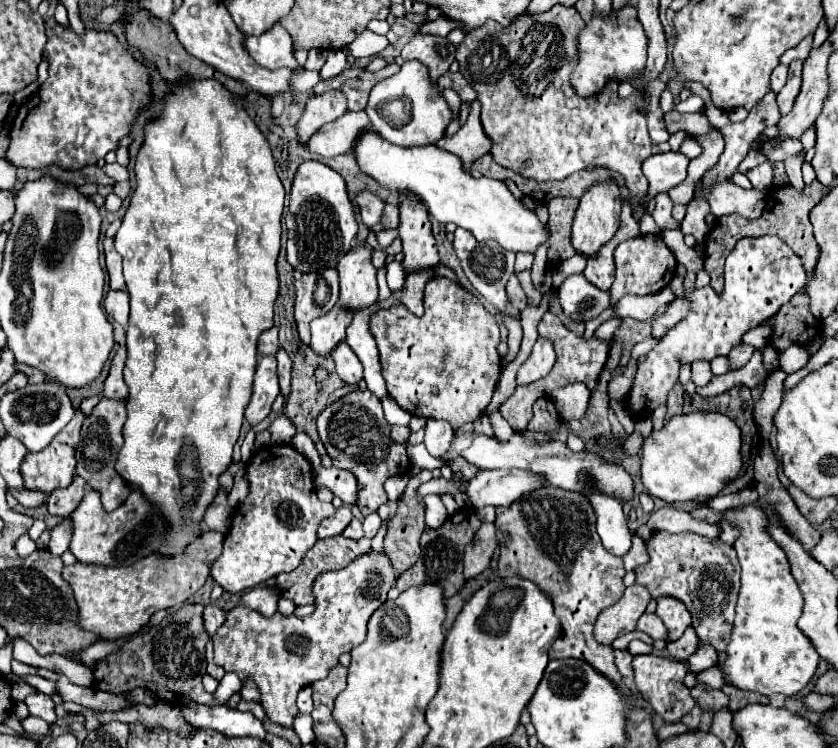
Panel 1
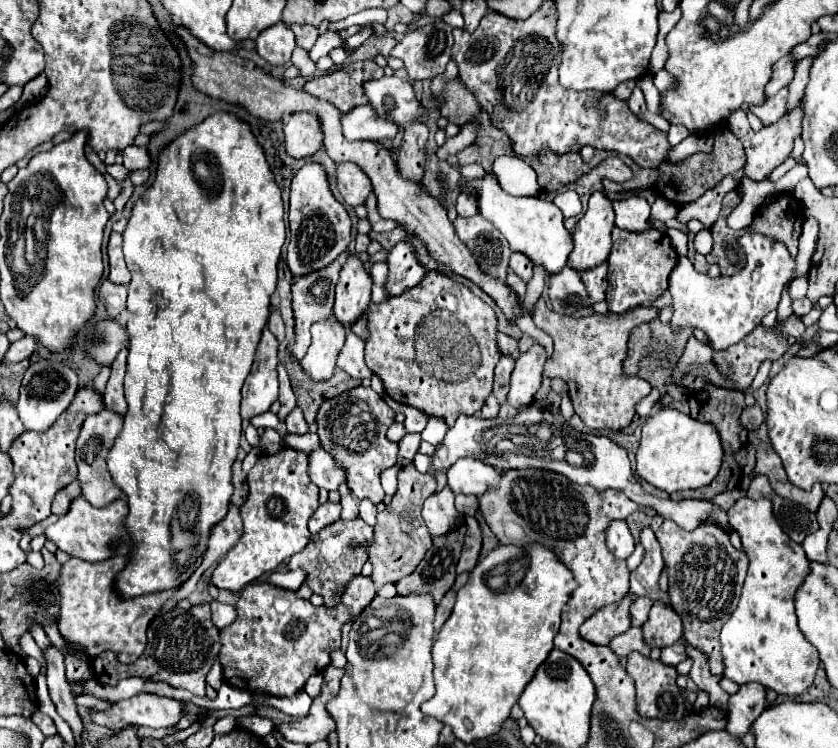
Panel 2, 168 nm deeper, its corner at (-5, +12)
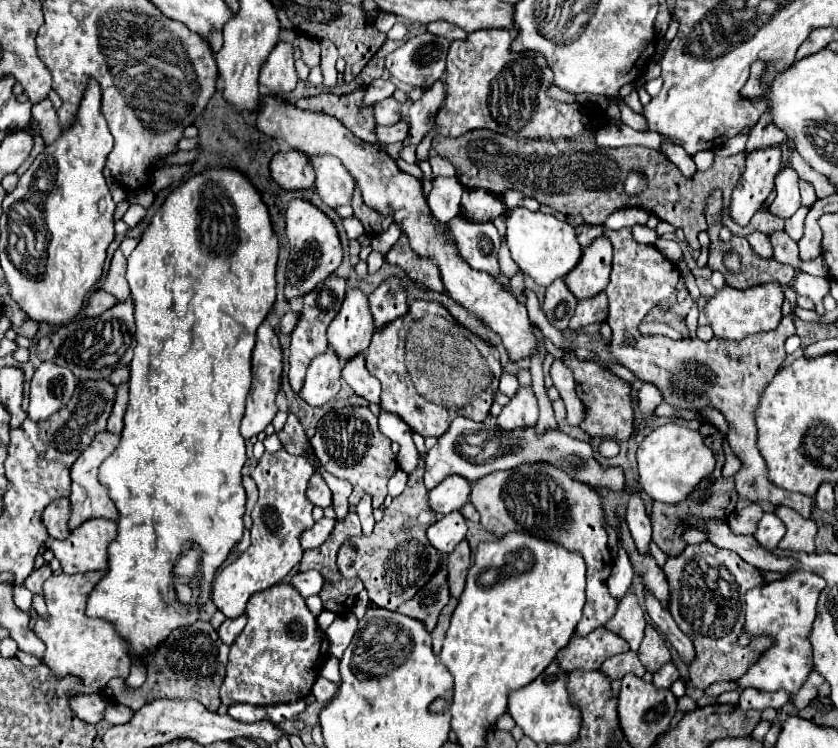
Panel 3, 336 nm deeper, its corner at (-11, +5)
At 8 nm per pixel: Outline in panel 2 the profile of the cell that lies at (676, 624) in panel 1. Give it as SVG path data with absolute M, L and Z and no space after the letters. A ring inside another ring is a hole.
M653 604L649 612L649 620L641 626L643 640L651 648L665 648L675 644L683 636L681 618L673 614L671 606Z

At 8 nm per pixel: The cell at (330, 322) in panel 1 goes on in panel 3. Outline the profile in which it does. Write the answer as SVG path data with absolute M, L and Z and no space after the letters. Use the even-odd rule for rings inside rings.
M327 347L323 355L317 355L309 367L305 383L299 391L299 397L305 399L313 407L325 405L339 393L339 379L341 379L341 359Z

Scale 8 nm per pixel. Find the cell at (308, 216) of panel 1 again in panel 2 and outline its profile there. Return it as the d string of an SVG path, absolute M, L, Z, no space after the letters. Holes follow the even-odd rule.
M305 164L291 180L289 200L289 230L291 240L287 246L285 262L293 276L305 276L331 264L351 242L351 220L343 204L339 204L327 184L325 170L319 164Z

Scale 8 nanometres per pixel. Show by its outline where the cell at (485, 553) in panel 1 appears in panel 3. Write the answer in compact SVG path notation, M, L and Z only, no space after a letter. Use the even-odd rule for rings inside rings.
M465 539L449 555L449 587L453 597L459 597L463 593L469 563L471 563L471 549L469 549L469 541Z

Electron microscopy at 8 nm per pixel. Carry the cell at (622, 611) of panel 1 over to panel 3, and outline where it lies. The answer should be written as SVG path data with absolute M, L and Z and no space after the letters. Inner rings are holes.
M599 627L585 637L573 635L569 645L557 653L557 663L567 673L571 673L573 669L591 671L599 669L611 655L623 651L629 651L629 643L613 631L607 631L607 627Z

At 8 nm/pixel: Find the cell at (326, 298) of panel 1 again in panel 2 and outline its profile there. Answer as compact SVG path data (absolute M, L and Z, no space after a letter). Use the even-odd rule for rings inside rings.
M333 262L321 272L311 272L309 276L299 276L293 280L293 314L295 314L295 346L291 356L299 362L309 344L309 328L315 322L327 320L333 308L333 286L337 284L341 264Z

